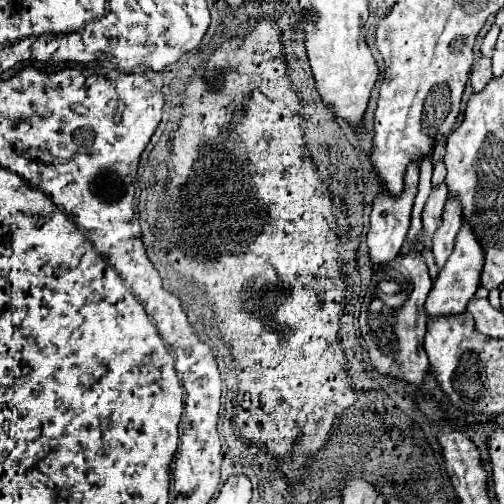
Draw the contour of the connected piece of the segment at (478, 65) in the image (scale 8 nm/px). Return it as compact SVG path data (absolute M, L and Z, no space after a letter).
M482 56L474 62L472 72L470 72L470 82L474 90L482 90L486 86L486 82L492 78L492 68L490 68L490 58Z

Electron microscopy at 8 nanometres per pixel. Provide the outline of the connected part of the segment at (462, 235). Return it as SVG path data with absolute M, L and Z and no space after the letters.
M464 220L462 228L454 240L454 250L448 256L444 268L440 270L440 274L428 294L426 312L430 316L450 316L450 314L466 312L468 300L476 294L476 288L480 286L482 264L484 264L484 248L482 248L482 244L478 244L478 238L474 238L470 224L466 224L466 220Z

